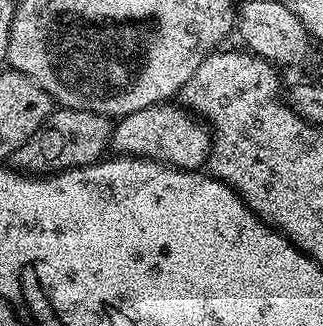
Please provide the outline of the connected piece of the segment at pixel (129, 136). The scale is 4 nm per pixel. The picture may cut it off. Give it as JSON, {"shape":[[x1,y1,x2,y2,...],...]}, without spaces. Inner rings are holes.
{"shape":[[163,103,132,111,132,115,117,118,114,133,110,136,113,152,128,157,147,157,161,161,174,169,198,171,210,158,211,130,205,121,178,103]]}

